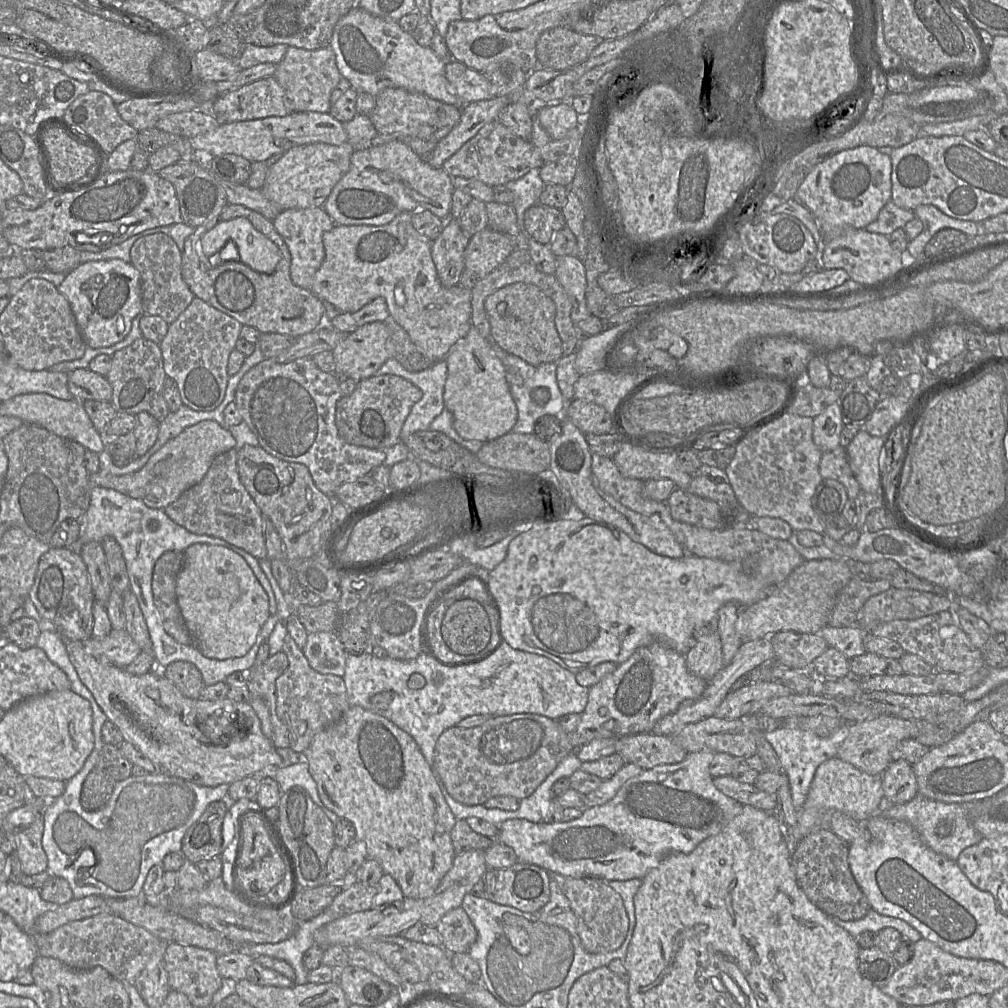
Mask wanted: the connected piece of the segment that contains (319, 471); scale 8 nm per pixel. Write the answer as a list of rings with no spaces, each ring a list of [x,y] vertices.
[[[312,357],[289,363],[269,358],[245,373],[236,388],[234,402],[242,421],[254,433],[261,448],[280,460],[305,465],[317,488],[335,500],[335,493],[342,484],[369,474],[386,461],[384,450],[354,446],[341,439],[336,426],[336,406],[341,398],[342,391],[336,376],[319,369]]]

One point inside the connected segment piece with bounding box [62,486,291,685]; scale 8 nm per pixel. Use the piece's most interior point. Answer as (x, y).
(111, 513)

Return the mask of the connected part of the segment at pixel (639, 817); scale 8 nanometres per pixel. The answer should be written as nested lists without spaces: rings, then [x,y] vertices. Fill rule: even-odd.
[[[712,751],[691,752],[679,763],[644,769],[624,783],[609,802],[581,809],[581,816],[568,822],[533,823],[525,819],[506,820],[498,825],[496,841],[512,848],[519,862],[536,865],[549,873],[571,878],[642,880],[648,871],[658,866],[668,854],[692,852],[703,840],[719,834],[741,812],[743,804],[725,796],[713,783],[709,765],[714,755]]]

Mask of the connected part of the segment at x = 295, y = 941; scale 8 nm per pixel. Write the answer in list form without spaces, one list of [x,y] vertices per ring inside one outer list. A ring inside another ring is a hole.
[[[329,908],[318,916],[298,922],[295,932],[287,939],[277,944],[242,944],[234,952],[246,954],[252,958],[269,956],[287,962],[295,972],[295,984],[307,984],[309,971],[304,967],[304,953],[315,945],[314,932],[322,926],[338,919]]]

